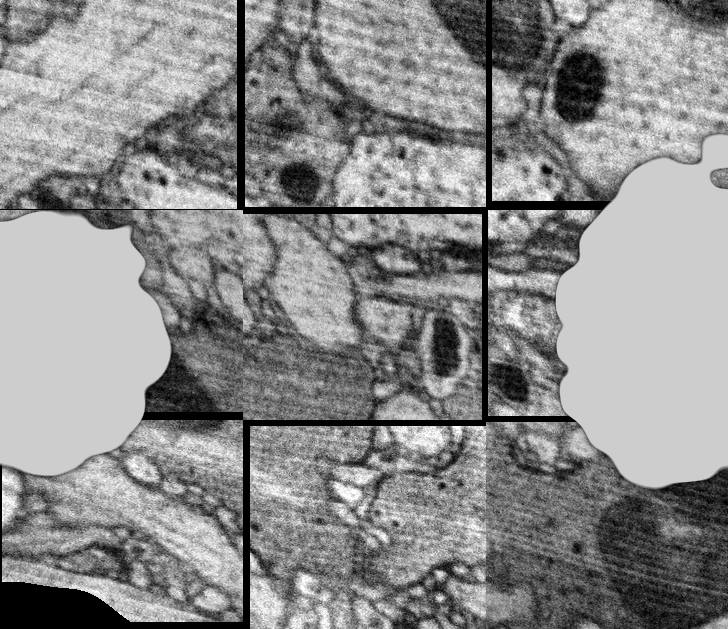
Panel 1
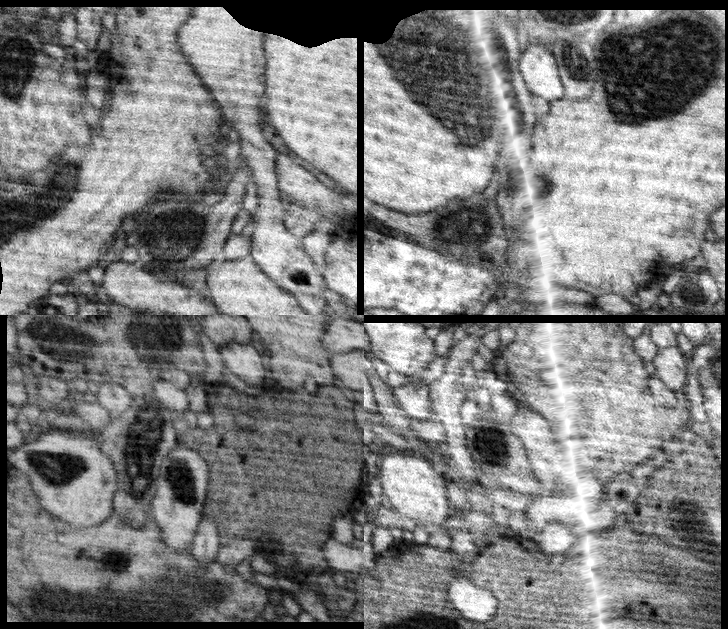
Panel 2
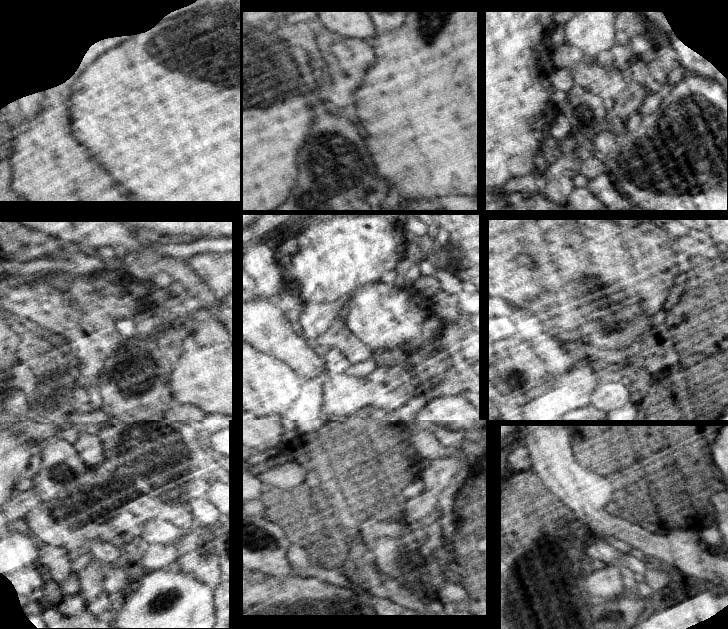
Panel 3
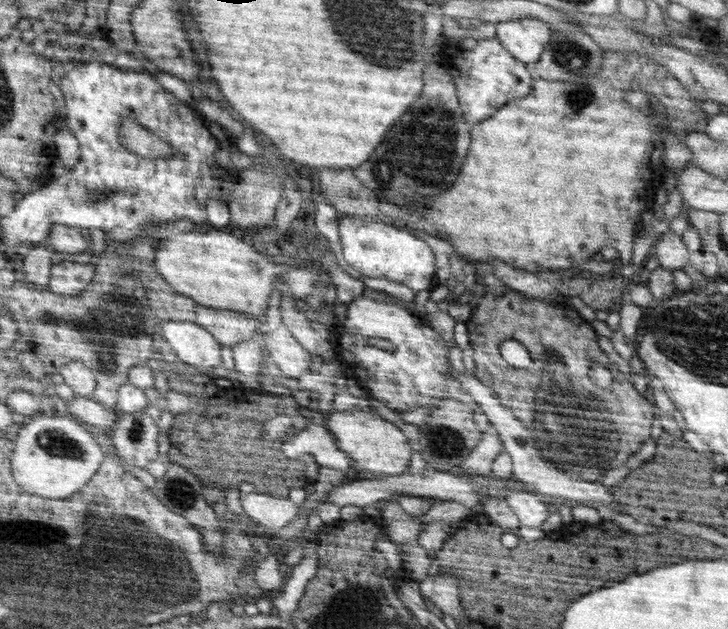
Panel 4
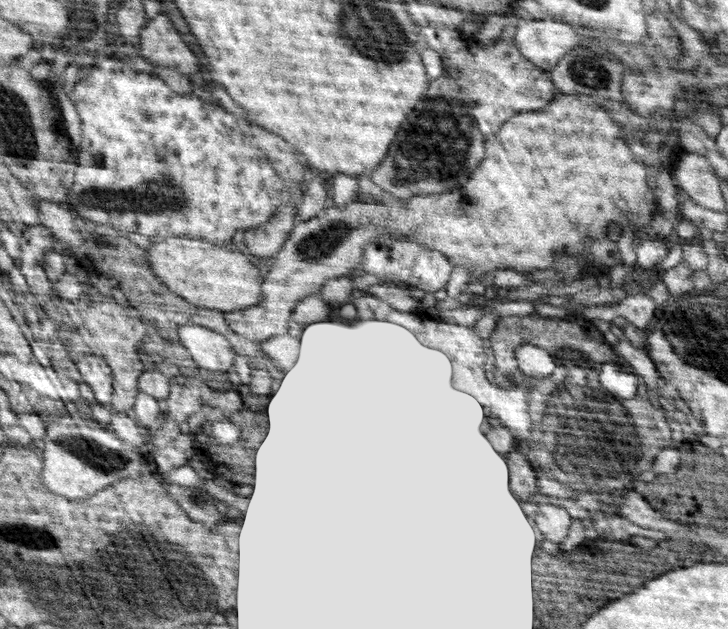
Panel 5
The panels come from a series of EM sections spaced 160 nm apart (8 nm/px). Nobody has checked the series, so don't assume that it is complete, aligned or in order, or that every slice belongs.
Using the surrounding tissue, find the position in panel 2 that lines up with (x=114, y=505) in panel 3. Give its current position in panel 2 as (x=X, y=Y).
(x=93, y=353)

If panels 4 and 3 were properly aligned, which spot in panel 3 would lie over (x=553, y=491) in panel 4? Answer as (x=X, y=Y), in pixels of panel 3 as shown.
(x=623, y=372)

